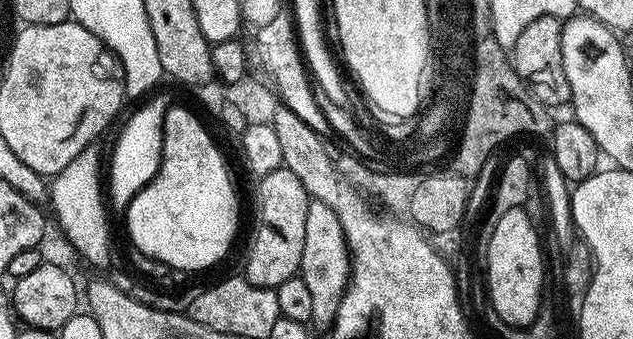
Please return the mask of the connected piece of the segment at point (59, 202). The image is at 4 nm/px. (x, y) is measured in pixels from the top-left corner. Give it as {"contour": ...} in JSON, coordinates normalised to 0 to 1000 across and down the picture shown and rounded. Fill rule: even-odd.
{"contour":[[[150,425],[133,437],[107,496],[96,501],[93,513],[84,516],[76,549],[76,596],[85,605],[85,631],[104,687],[104,702],[137,761],[141,782],[158,791],[158,720],[155,696],[161,690],[161,667],[155,655],[155,631],[171,631],[171,608],[164,593],[164,460],[161,472],[160,428]]]}

